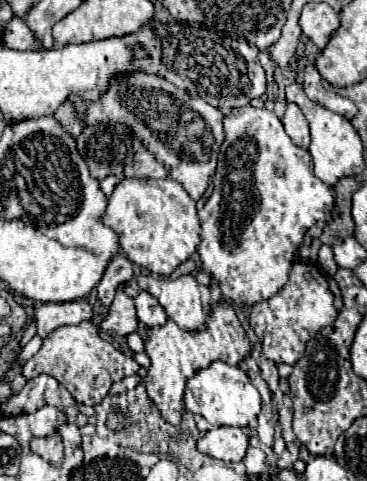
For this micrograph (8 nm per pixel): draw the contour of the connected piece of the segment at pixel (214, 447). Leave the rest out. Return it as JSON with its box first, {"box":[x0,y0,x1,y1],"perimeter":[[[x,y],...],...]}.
{"box":[197,427,249,463],"perimeter":[[[215,427],[197,441],[197,449],[201,453],[225,463],[241,461],[245,457],[247,445],[249,439],[239,427]]]}

